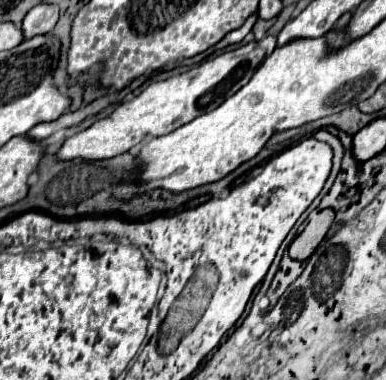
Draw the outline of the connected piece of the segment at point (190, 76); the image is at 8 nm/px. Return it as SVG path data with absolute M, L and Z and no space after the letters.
M267 35L261 41L251 41L247 45L241 45L235 51L221 53L181 75L169 77L159 83L151 83L135 99L119 103L117 109L109 117L99 119L91 127L69 137L63 143L57 157L63 161L75 159L75 157L109 159L109 157L121 155L121 153L129 151L131 147L135 147L147 133L155 135L155 137L171 133L173 129L181 127L183 123L189 123L191 119L195 119L207 111L213 111L219 103L223 103L227 97L231 97L243 85L247 85L247 81L253 77L253 73L257 71L261 61L273 53L275 45L277 45L275 35Z

